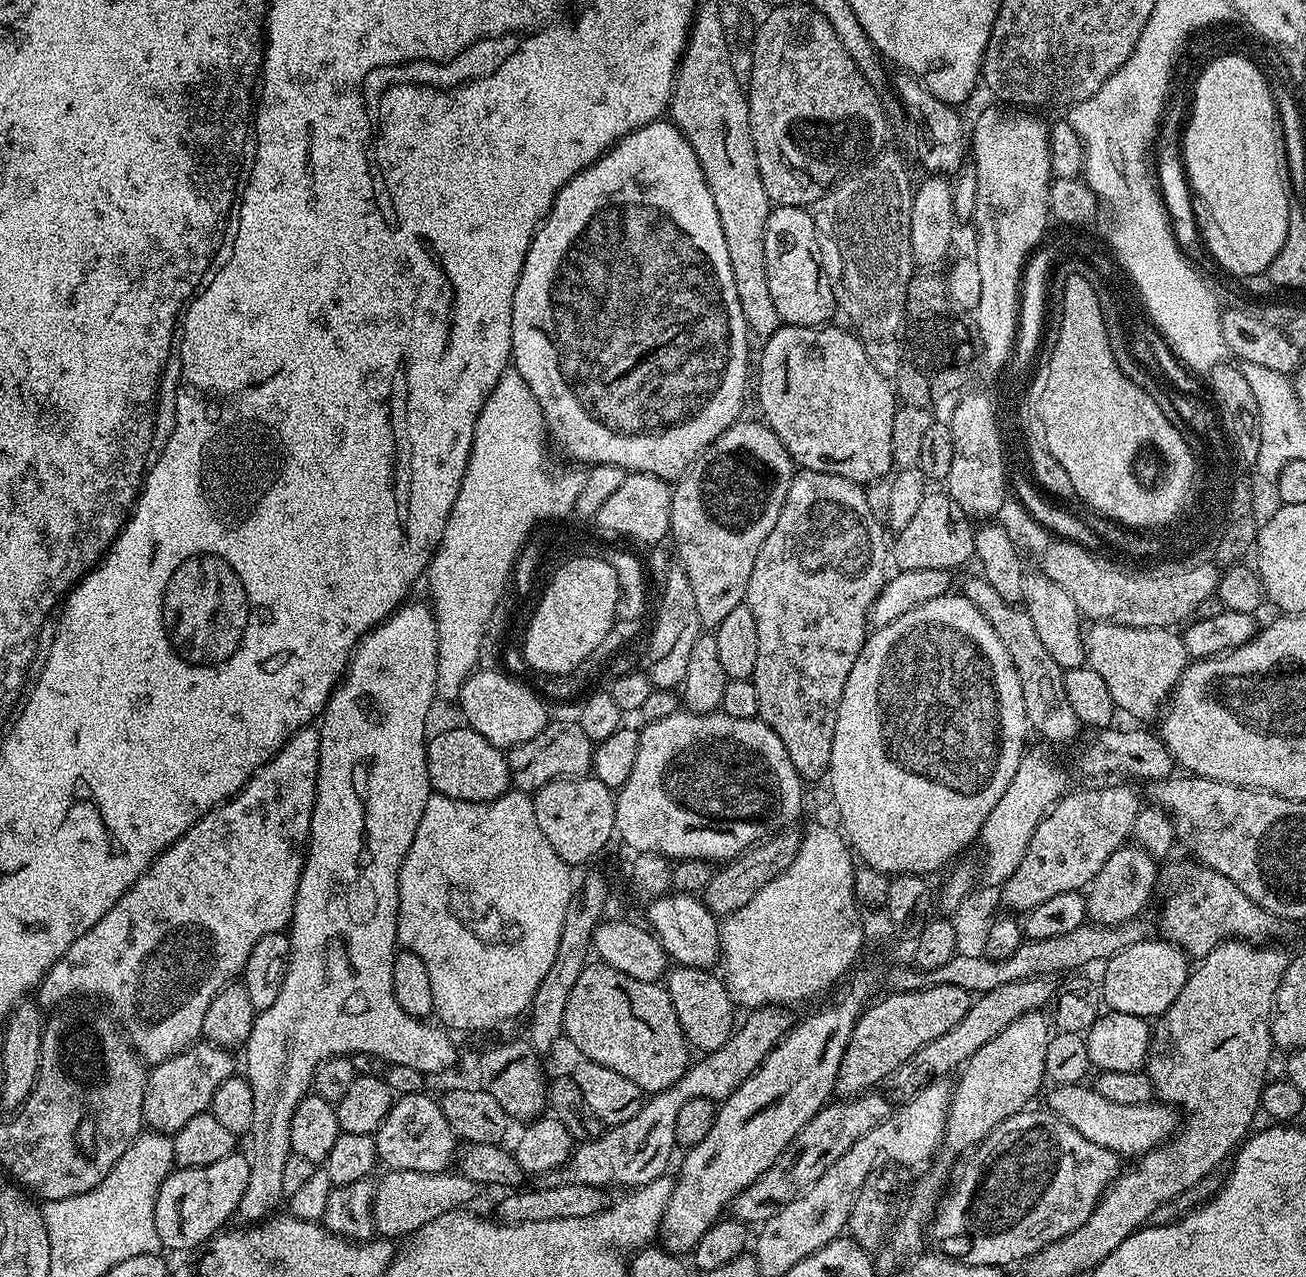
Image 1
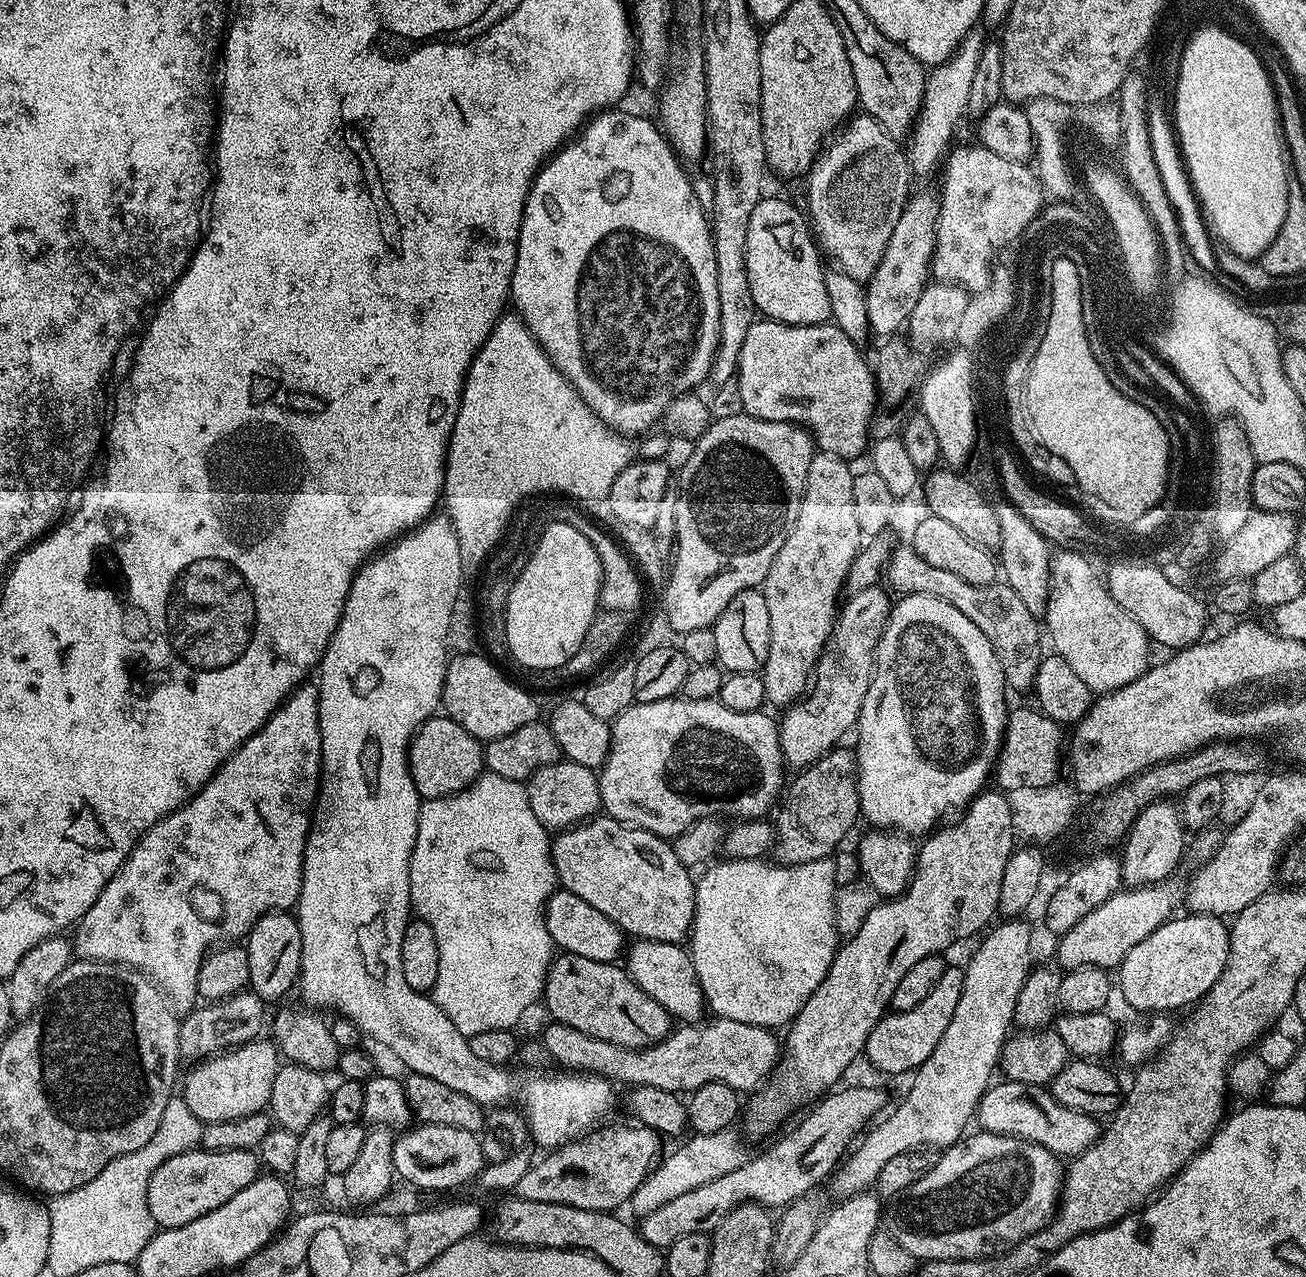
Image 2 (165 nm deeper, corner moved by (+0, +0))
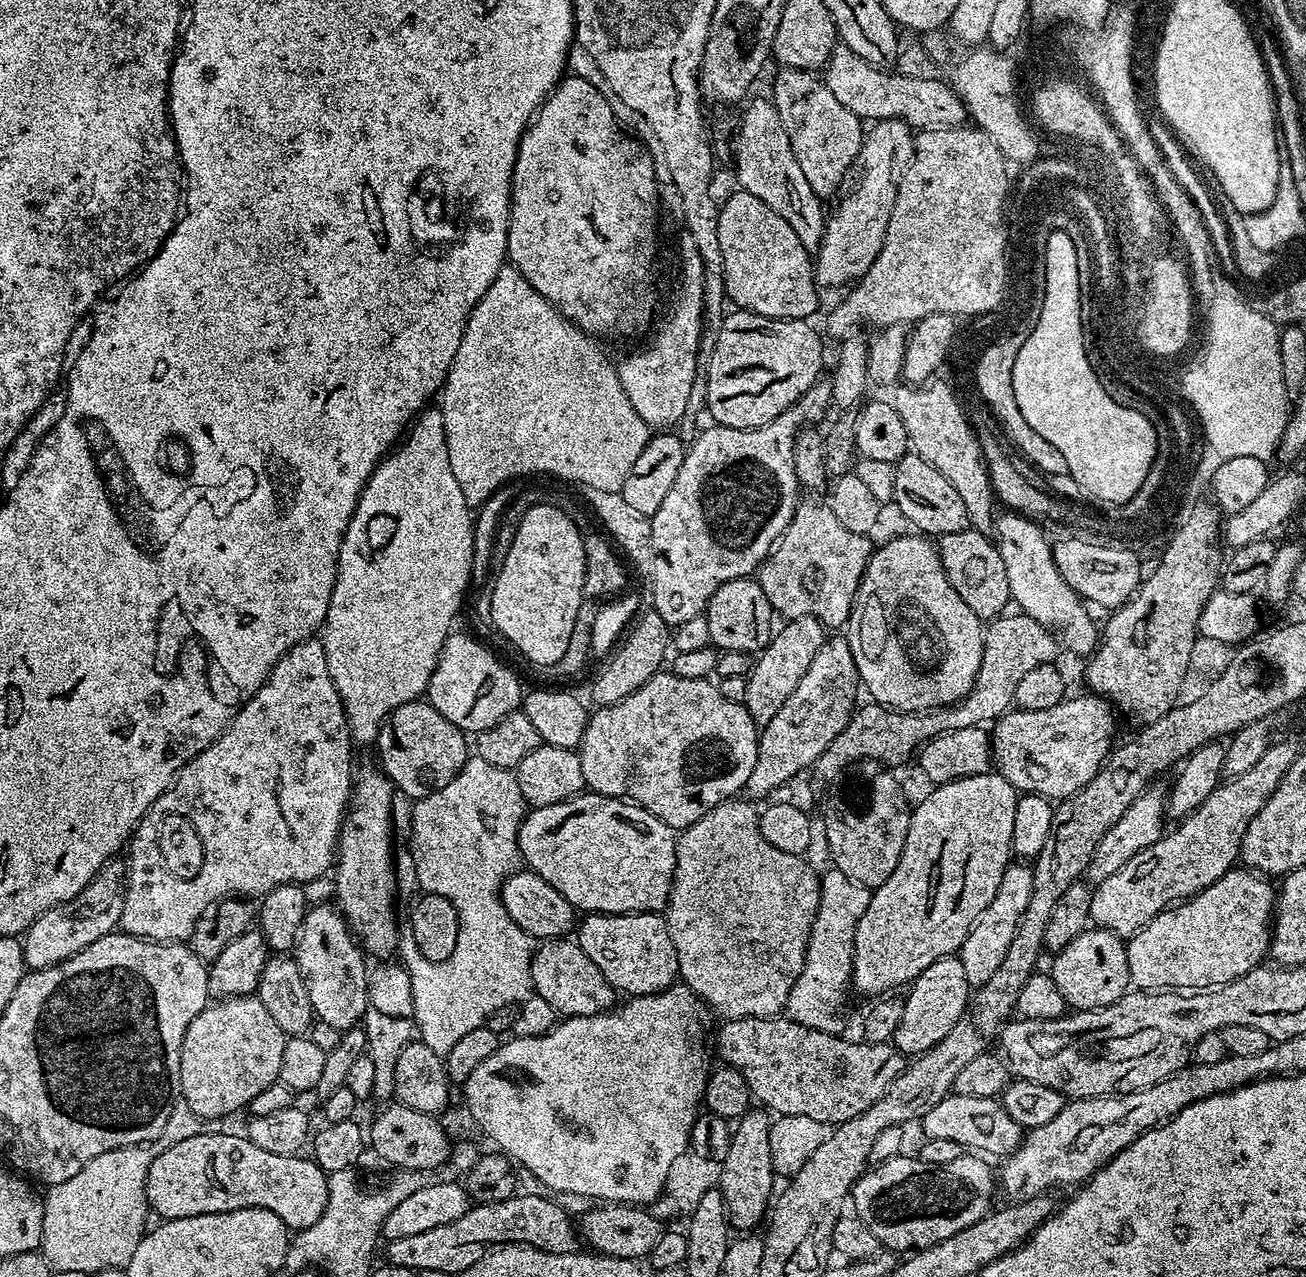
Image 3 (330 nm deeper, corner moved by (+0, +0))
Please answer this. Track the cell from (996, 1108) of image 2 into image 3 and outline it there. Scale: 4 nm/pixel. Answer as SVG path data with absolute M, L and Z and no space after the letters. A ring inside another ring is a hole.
M950 1094L942 1098L942 1102L938 1102L938 1106L930 1110L930 1114L924 1116L922 1127L924 1127L924 1136L929 1140L945 1139L958 1142L965 1150L975 1150L989 1157L1011 1156L1019 1148L1022 1139L1020 1124L1014 1122L1014 1118L1004 1109L1003 1103L996 1098L970 1098Z

